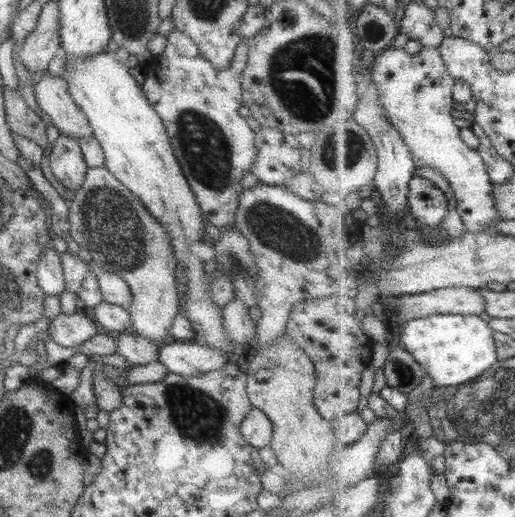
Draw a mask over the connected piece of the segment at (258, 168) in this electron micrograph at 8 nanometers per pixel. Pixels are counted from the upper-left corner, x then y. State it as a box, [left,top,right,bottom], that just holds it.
[249,127,301,186]

